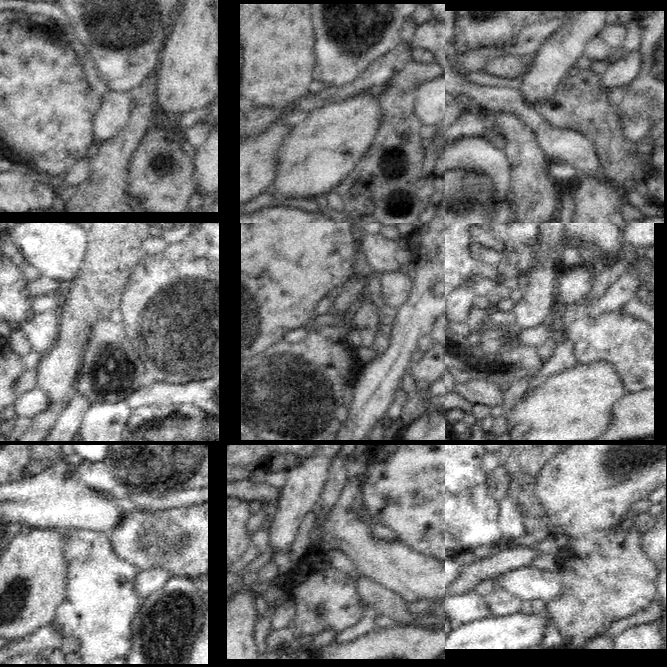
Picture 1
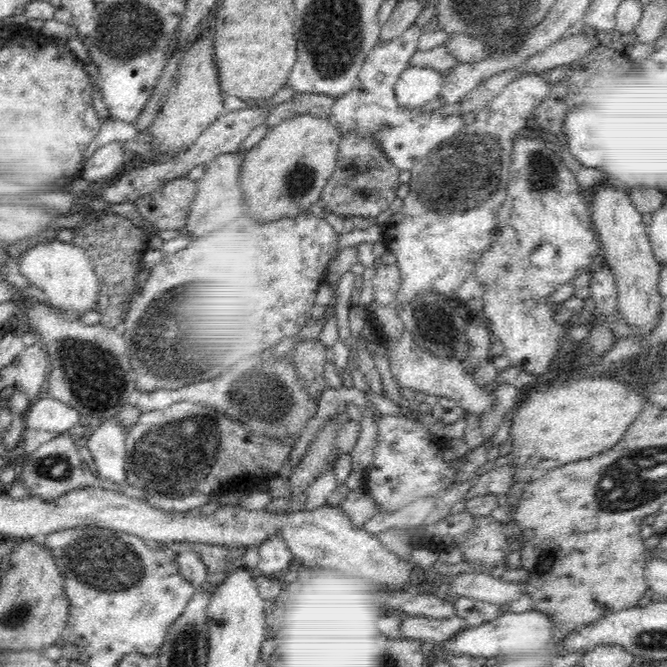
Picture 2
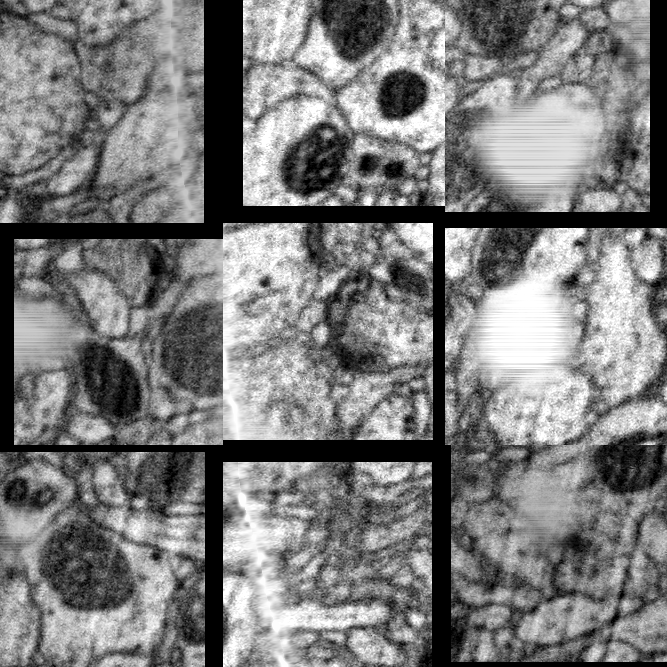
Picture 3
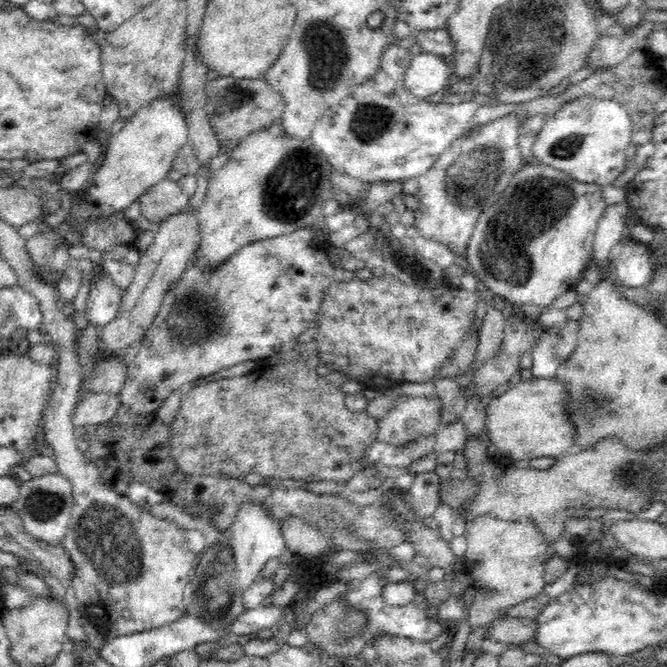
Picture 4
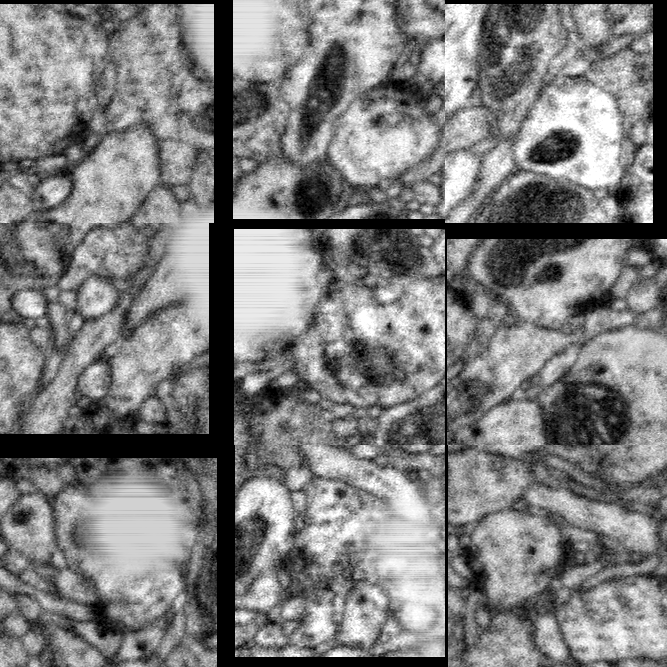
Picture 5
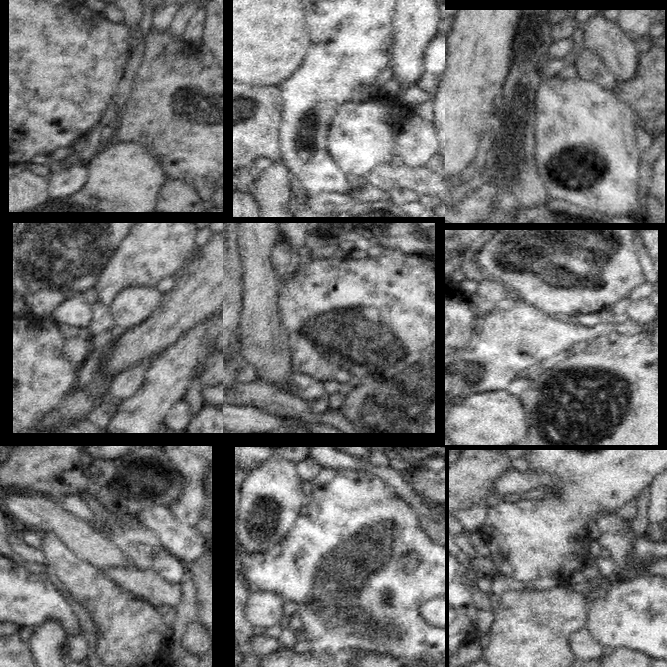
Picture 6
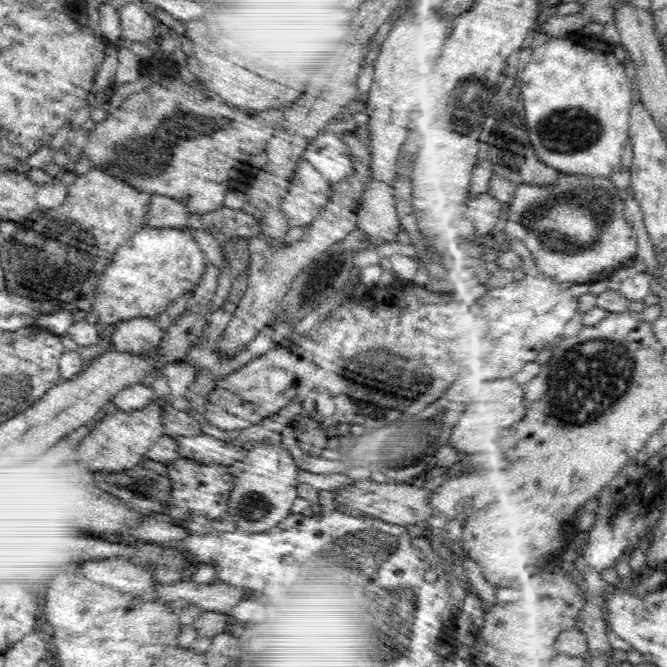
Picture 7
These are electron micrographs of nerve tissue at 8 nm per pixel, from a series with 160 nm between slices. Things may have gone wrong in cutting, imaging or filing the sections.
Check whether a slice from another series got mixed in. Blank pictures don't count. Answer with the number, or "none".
none

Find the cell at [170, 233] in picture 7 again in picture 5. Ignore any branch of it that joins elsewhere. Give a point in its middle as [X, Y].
[103, 253]

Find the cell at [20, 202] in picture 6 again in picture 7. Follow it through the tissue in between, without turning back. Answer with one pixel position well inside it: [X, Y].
[12, 197]

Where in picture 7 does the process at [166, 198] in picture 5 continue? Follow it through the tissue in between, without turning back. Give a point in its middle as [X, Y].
[166, 212]

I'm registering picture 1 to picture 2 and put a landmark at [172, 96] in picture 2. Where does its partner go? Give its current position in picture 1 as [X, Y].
[163, 75]

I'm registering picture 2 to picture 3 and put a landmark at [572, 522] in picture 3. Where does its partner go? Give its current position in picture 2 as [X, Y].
[561, 534]

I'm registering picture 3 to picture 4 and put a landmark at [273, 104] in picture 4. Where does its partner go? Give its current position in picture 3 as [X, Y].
[296, 85]

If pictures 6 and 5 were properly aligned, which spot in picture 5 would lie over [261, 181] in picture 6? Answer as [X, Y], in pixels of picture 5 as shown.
[256, 186]

